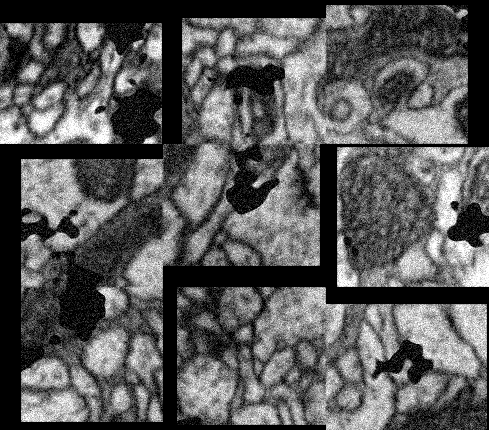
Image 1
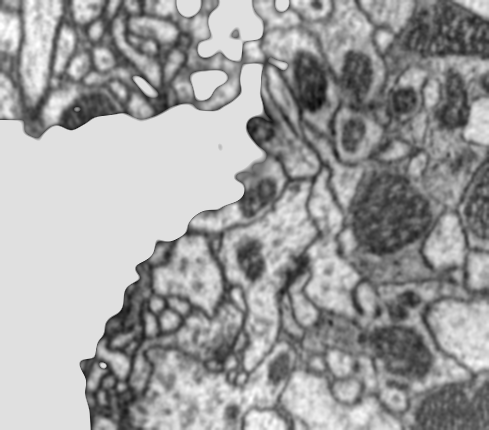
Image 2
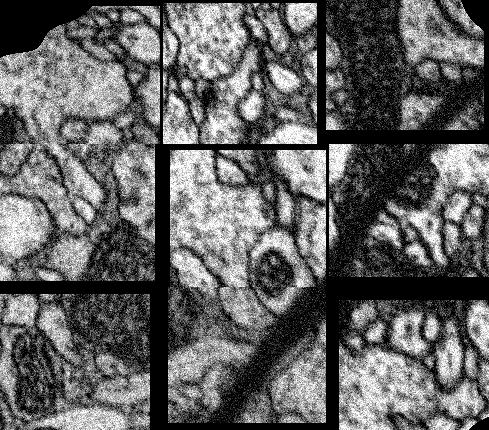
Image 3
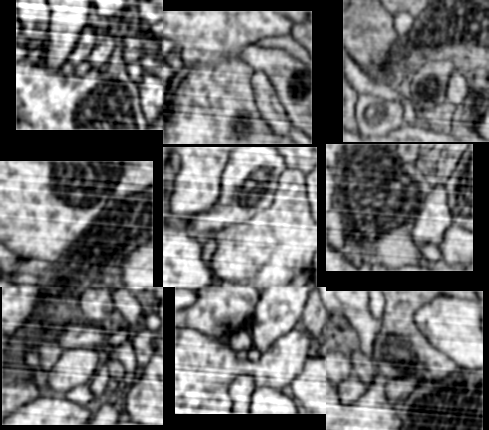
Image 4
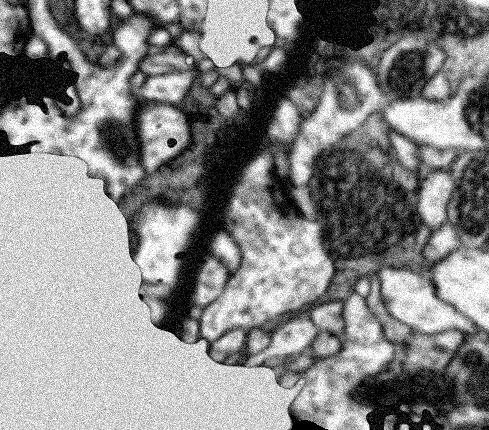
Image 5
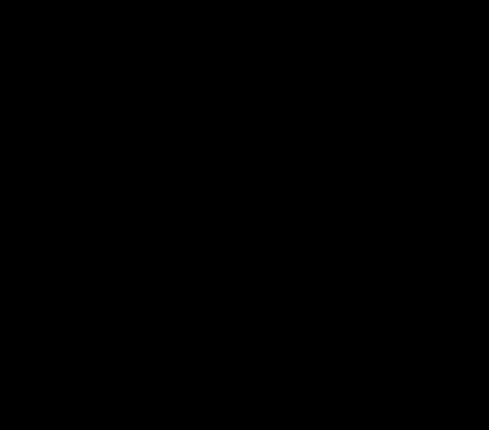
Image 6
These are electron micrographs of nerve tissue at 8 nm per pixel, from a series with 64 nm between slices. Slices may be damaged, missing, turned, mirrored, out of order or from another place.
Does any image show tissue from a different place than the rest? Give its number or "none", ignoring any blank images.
none

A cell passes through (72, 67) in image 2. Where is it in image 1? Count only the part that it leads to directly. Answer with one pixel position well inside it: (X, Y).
(89, 83)

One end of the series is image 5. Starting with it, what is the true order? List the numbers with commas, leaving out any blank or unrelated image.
5, 1, 3, 4, 2

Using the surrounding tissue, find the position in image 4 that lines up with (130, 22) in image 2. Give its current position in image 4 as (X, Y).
(153, 10)

